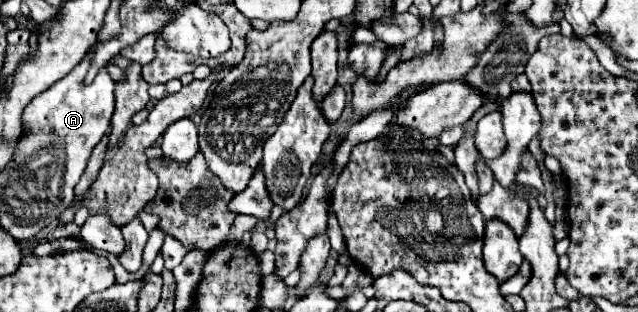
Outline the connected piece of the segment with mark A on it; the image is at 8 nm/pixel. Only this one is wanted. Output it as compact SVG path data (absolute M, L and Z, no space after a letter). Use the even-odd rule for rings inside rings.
M85 55L79 67L75 67L69 75L65 75L61 81L51 85L49 91L37 95L23 109L23 131L27 131L27 135L23 135L23 139L19 139L17 143L19 155L35 155L35 151L49 147L51 143L55 143L52 147L61 149L61 153L67 155L67 171L63 175L62 193L65 207L69 207L69 203L75 201L73 189L87 167L87 159L93 147L103 139L111 123L113 105L115 105L115 95L113 95L115 81L109 77L109 73L101 69L91 85L83 85L87 69L89 69L89 55Z

